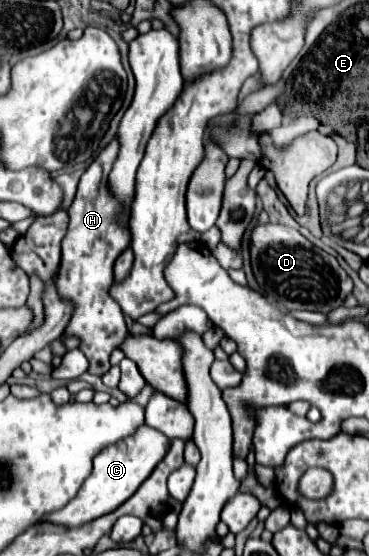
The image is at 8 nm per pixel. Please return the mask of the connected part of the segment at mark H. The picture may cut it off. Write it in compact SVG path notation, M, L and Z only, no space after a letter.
M114 137L100 153L98 157L92 161L92 165L84 171L80 183L78 183L78 193L74 197L74 203L68 209L70 215L70 225L68 225L68 233L62 241L62 263L60 263L60 281L56 281L60 293L64 293L64 297L74 301L74 313L72 319L68 323L66 335L78 335L82 339L80 349L82 353L88 357L90 361L90 373L94 375L104 375L110 369L110 353L120 347L126 337L128 337L128 327L126 327L126 319L124 313L120 309L120 305L116 305L116 301L112 301L108 297L108 289L114 281L114 261L116 257L130 245L130 233L128 227L120 223L120 217L126 215L126 207L122 207L122 203L114 197L114 193L110 191L110 183L108 183L108 175L112 171L112 165L118 157L120 151L120 141L118 137Z

